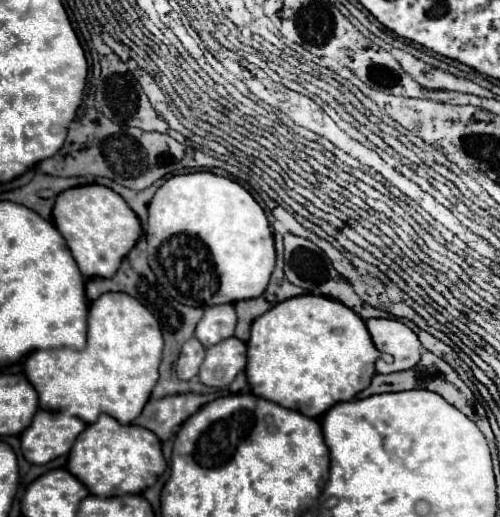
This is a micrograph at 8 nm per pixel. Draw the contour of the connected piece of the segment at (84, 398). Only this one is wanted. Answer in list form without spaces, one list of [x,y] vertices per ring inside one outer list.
[[[105,292],[89,306],[89,332],[87,346],[83,350],[73,348],[53,348],[29,354],[25,360],[25,376],[39,394],[39,408],[49,408],[53,412],[65,412],[77,416],[87,424],[93,424],[99,414],[109,414],[121,424],[131,424],[147,404],[153,386],[159,380],[159,362],[163,350],[163,334],[157,318],[143,306],[125,296],[125,292]]]

